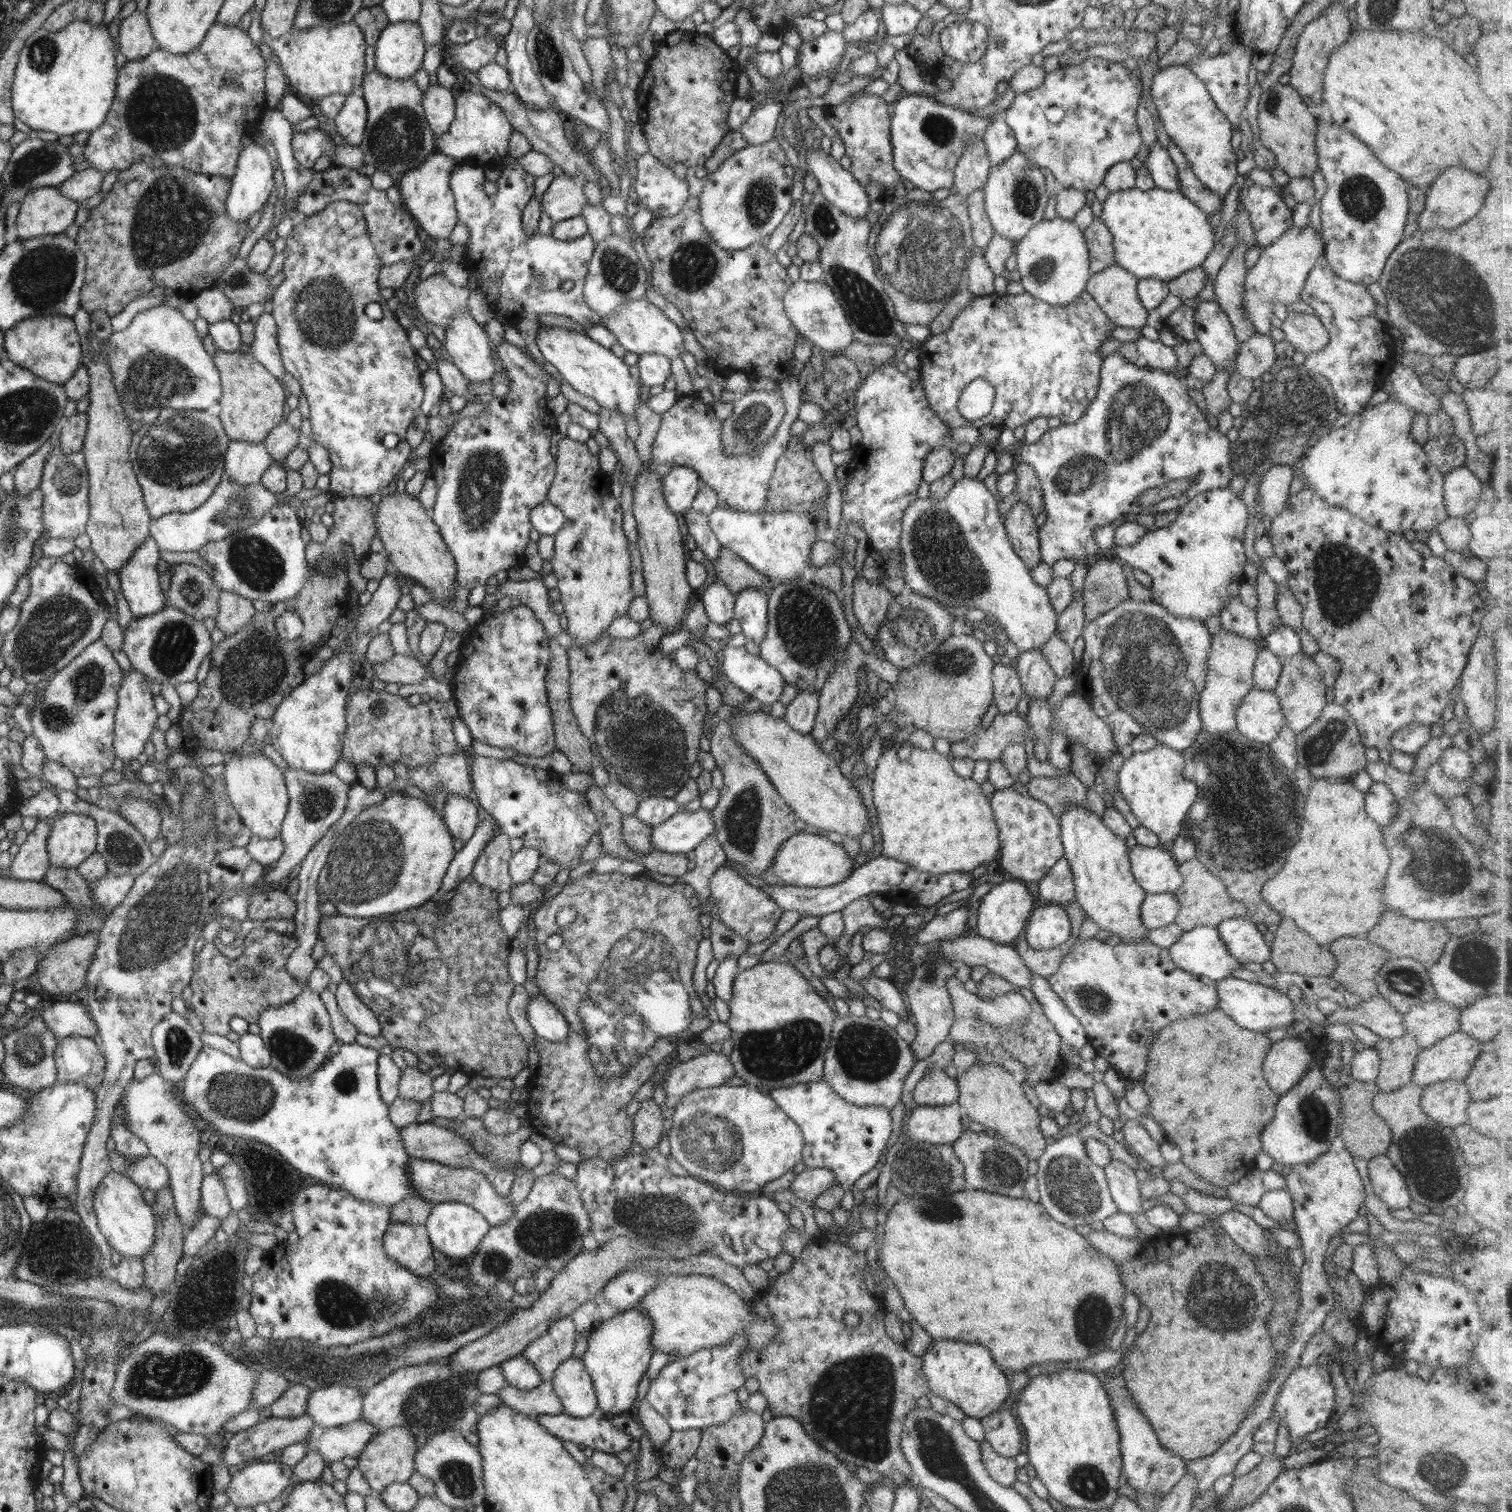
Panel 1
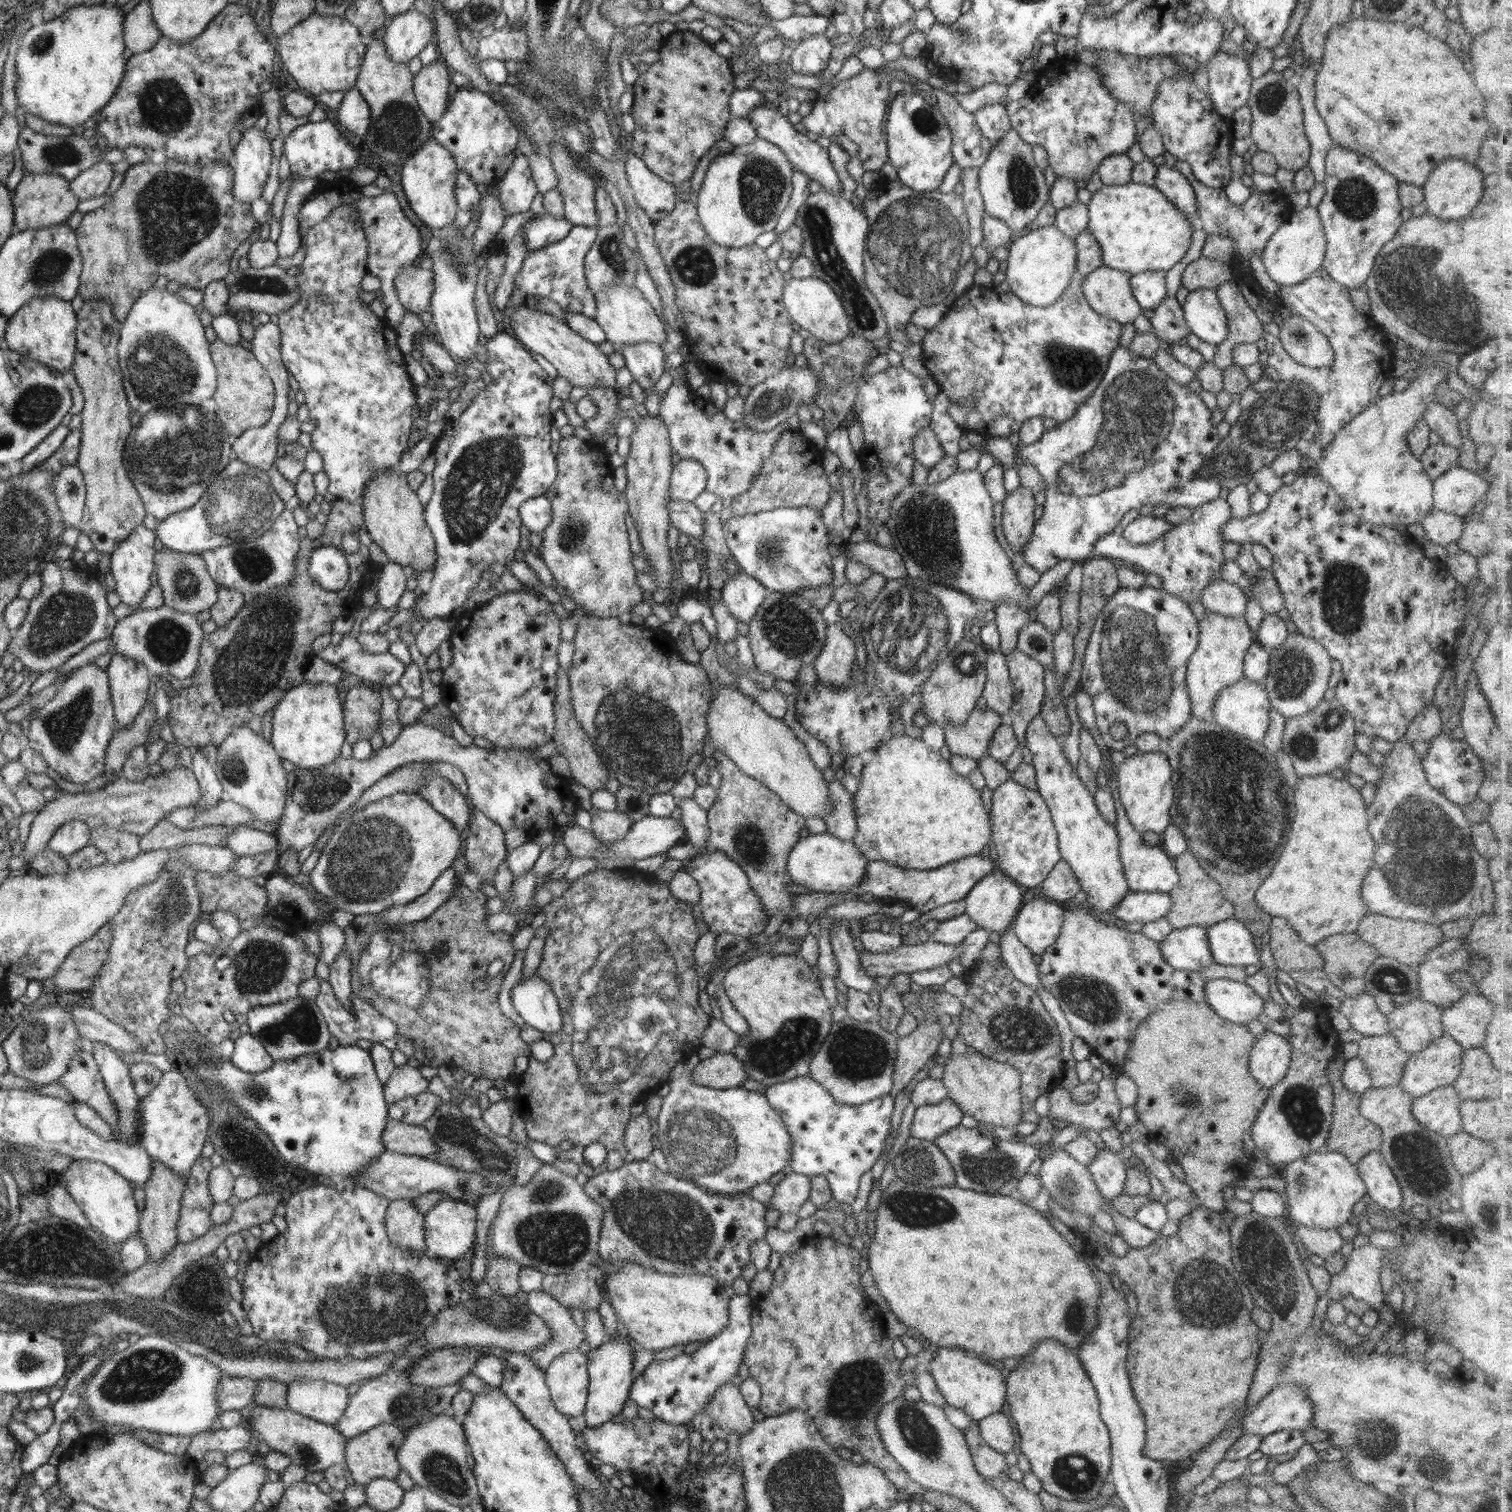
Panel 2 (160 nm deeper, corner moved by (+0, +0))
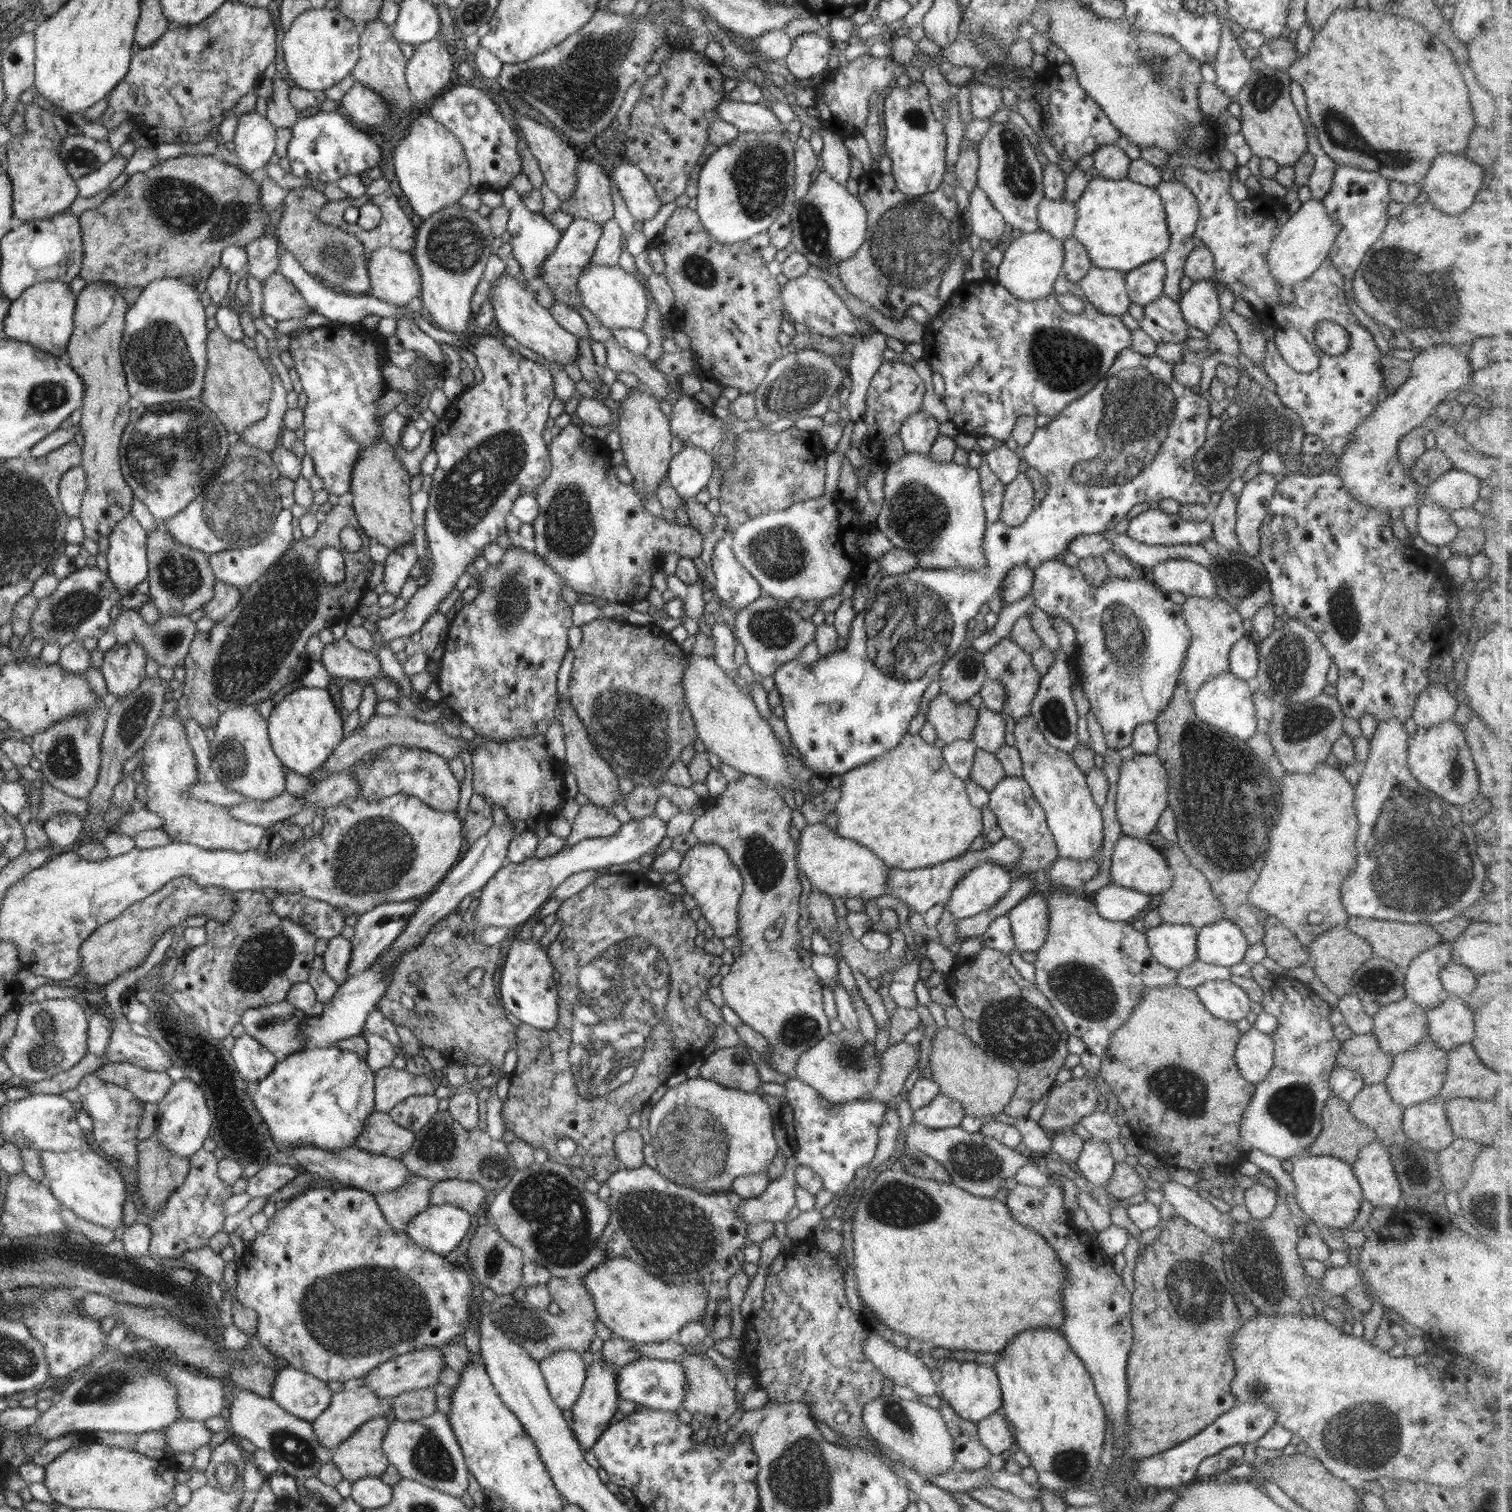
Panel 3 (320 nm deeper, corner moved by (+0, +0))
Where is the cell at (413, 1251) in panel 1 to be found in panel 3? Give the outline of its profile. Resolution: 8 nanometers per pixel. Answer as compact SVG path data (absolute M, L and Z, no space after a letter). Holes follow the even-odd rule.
M414 1175L398 1188L374 1195L386 1222L393 1229L407 1234L405 1226L409 1220L429 1205L431 1187L427 1178Z

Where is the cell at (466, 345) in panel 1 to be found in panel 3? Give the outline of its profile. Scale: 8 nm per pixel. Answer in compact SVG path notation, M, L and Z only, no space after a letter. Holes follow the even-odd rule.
M459 202L439 210L430 218L423 219L415 238L415 247L412 250L415 252L413 259L422 276L421 300L425 315L440 330L450 332L450 334L458 334L458 336L466 334L473 314L471 299L478 283L483 280L482 274L484 274L486 261L493 254L492 242L494 238L495 233L488 218L482 217L478 211L462 206Z

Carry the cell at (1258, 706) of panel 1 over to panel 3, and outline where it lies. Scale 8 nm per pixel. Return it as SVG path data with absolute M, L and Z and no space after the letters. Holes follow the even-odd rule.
M1228 671L1206 680L1195 692L1191 703L1200 720L1220 730L1224 729L1226 732L1237 736L1240 740L1246 741L1257 732L1256 709L1252 700L1253 688L1253 682L1238 678Z

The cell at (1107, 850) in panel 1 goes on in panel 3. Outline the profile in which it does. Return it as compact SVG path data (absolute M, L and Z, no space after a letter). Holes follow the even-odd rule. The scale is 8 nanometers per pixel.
M1031 714L1016 721L1014 738L1022 761L1023 778L1045 812L1047 826L1057 844L1059 856L1077 861L1100 857L1104 841L1101 808L1094 803L1085 774L1076 768L1071 753L1048 744Z

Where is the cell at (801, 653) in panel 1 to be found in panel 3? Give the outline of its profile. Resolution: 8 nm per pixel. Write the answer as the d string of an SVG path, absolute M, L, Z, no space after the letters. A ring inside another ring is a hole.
M769 595L760 596L752 604L740 609L736 613L732 629L745 648L747 664L759 678L773 676L779 666L798 658L801 650L815 640L816 632L811 619L803 618L787 602Z

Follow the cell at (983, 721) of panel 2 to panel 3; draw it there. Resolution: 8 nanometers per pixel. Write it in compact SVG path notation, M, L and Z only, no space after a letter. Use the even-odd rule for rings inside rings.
M938 693L929 703L925 717L934 727L937 738L947 745L960 739L972 741L977 714L978 710L968 701L958 704L949 696Z

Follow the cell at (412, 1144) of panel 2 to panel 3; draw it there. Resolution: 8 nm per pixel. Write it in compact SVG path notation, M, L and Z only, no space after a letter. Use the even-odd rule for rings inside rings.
M374 1110L368 1115L363 1133L353 1142L353 1146L372 1154L400 1158L413 1147L414 1141L414 1131L396 1124L389 1113Z

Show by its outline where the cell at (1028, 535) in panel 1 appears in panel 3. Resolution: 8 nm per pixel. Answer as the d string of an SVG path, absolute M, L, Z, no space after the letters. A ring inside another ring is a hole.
M1025 472L1005 485L1003 505L999 520L1006 526L1019 527L1033 511L1034 489L1031 480Z

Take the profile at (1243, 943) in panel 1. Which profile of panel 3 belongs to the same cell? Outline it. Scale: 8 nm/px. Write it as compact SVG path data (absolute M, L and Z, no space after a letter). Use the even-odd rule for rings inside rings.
M1224 918L1198 929L1197 958L1202 962L1234 966L1243 961L1249 946L1240 927Z

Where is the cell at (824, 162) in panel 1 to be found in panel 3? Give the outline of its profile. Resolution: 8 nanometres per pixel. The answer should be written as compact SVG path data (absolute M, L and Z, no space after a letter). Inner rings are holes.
M726 95L716 110L718 119L733 124L742 132L776 131L788 137L786 125L780 123L764 102L756 104L738 102Z

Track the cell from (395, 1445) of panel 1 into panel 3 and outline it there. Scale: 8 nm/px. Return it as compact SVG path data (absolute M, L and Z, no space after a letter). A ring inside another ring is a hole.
M378 1416L360 1425L344 1442L332 1450L332 1462L337 1466L344 1480L353 1483L360 1478L379 1477L389 1465L382 1450L382 1441L387 1433L390 1418Z

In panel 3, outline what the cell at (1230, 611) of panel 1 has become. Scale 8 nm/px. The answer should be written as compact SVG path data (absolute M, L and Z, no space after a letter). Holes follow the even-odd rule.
M1167 559L1146 573L1147 577L1166 592L1181 592L1186 597L1217 597L1215 578L1204 566L1186 559Z

